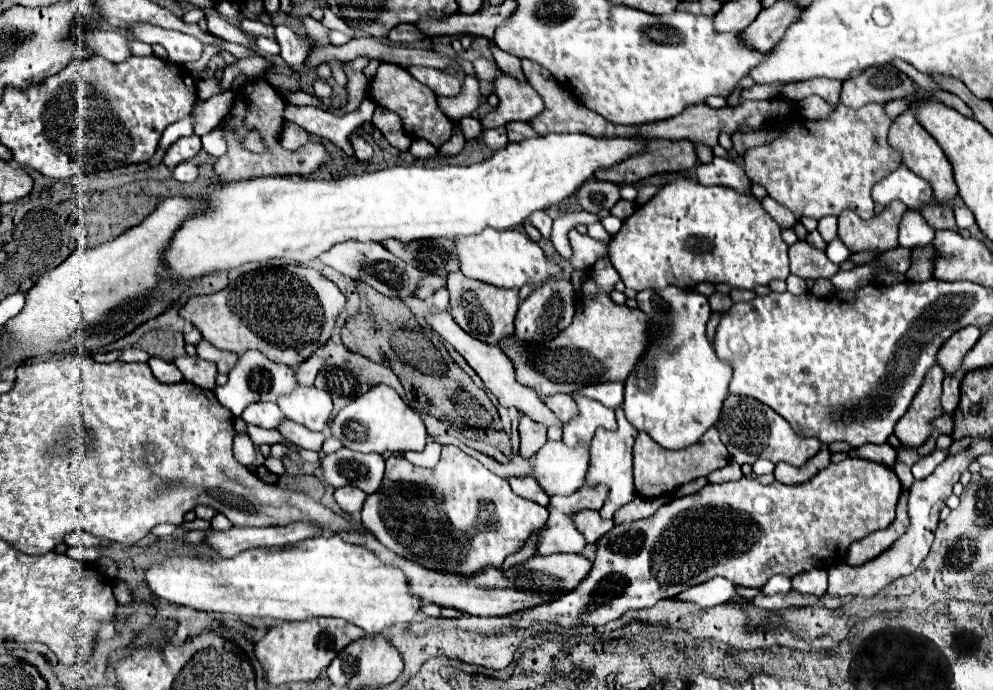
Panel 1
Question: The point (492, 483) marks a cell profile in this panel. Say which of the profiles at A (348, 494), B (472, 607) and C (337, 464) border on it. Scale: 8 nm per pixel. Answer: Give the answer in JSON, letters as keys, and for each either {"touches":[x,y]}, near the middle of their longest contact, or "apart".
{"A":{"touches":[362,504]},"B":{"touches":[446,571]},"C":{"touches":[382,479]}}

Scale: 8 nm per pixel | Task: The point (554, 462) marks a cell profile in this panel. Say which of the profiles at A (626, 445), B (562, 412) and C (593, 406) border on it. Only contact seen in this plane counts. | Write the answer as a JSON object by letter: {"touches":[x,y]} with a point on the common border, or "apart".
{"A":{"touches":[589,462]},"B":"apart","C":{"touches":[575,444]}}

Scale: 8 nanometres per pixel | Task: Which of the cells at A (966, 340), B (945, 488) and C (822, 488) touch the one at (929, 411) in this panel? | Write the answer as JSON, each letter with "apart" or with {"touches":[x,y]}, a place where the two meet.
{"A":{"touches":[941,367]},"B":"apart","C":"apart"}

